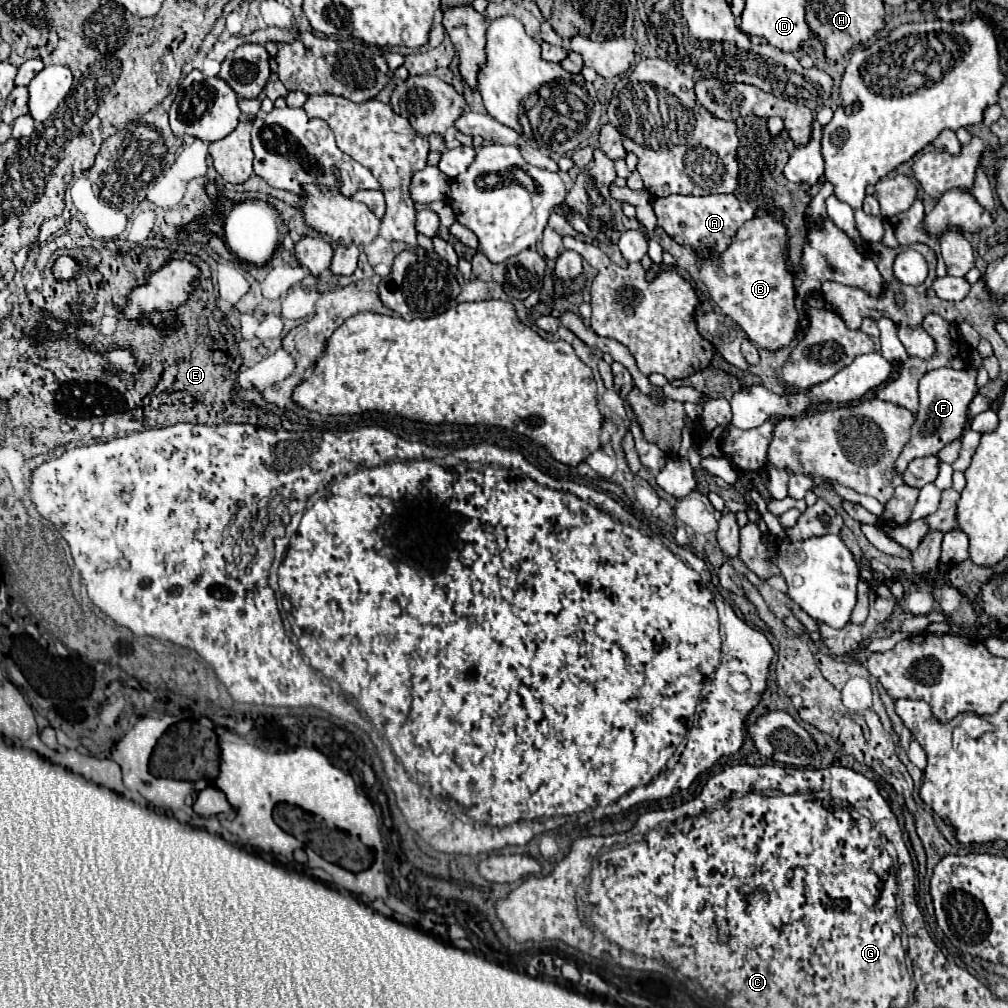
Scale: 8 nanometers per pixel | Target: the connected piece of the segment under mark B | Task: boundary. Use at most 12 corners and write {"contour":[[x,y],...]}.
{"contour":[[783,211],[701,263],[711,299],[763,349],[791,343]]}

